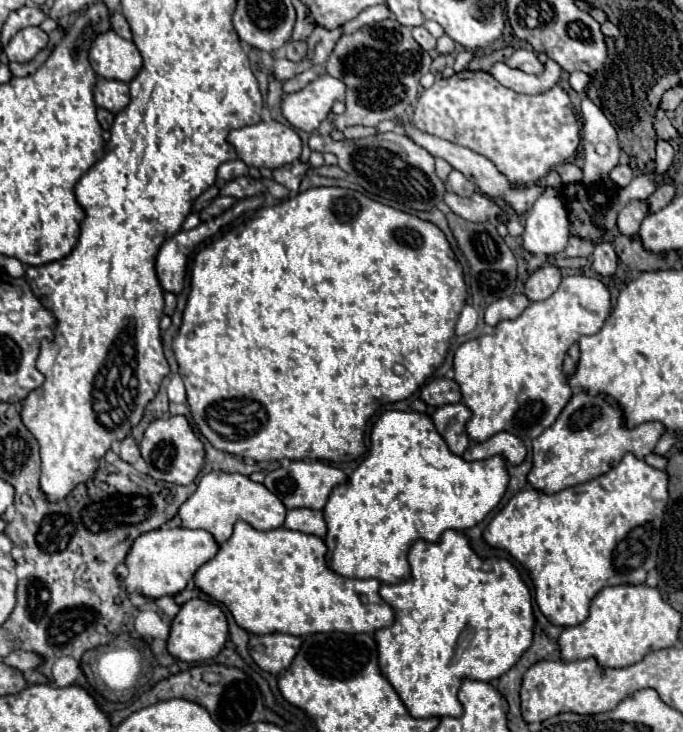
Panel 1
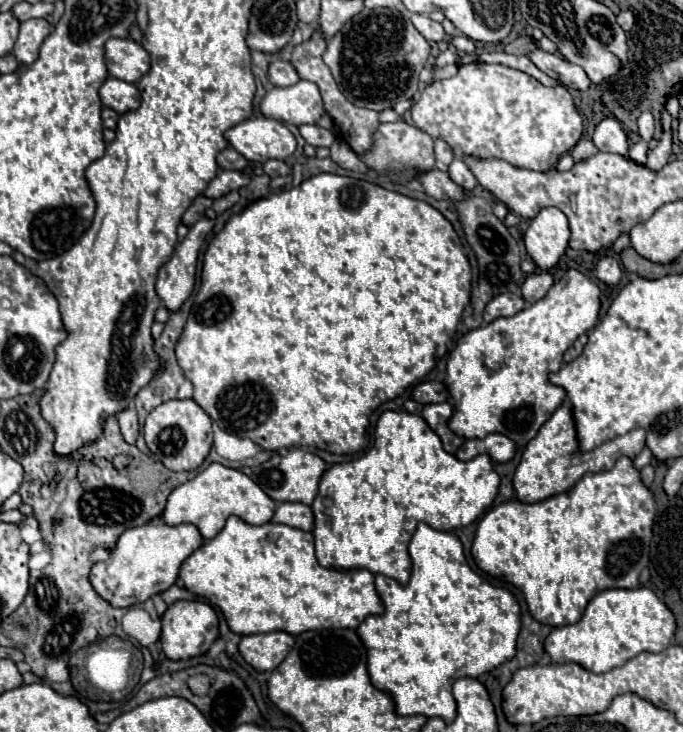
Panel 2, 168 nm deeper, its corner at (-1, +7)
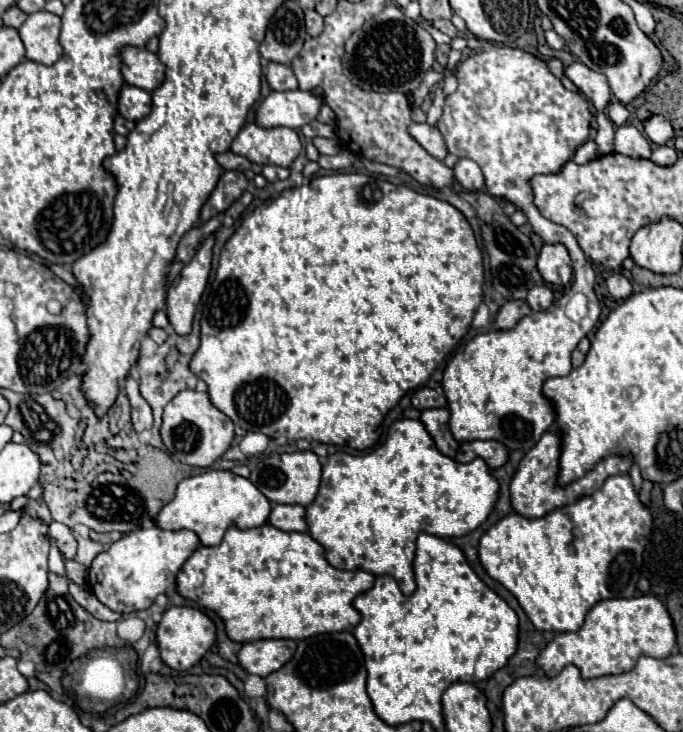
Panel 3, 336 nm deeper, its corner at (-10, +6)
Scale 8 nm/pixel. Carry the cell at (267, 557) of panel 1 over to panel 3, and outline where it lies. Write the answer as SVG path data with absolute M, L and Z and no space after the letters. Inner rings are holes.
M266 523L262 527L254 527L254 529L238 529L236 525L230 525L230 529L226 531L224 539L220 545L216 547L198 547L194 551L194 555L182 565L180 573L178 573L178 593L186 599L192 599L196 603L200 603L202 607L206 609L212 609L216 611L224 625L226 625L226 631L230 635L232 641L238 641L238 643L246 643L246 641L254 641L254 639L294 639L294 641L300 641L300 639L308 639L312 635L318 635L318 633L330 633L330 631L346 631L346 629L352 629L360 623L360 613L356 611L354 607L354 599L366 591L372 589L374 585L374 575L368 573L368 571L340 571L340 569L334 569L328 565L328 561L324 559L324 549L322 545L318 545L308 533L286 533L286 531L280 531L276 529L274 525Z

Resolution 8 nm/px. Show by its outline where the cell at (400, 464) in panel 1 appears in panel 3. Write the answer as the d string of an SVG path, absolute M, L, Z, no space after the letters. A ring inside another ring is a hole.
M418 419L394 421L388 429L384 445L364 455L334 453L322 469L320 491L312 505L306 507L308 533L326 549L326 559L336 569L362 569L372 575L392 575L402 593L410 595L414 583L414 549L418 533L432 533L438 537L462 537L474 531L488 519L498 501L498 481L484 459L476 457L472 463L458 463L438 451L426 427Z

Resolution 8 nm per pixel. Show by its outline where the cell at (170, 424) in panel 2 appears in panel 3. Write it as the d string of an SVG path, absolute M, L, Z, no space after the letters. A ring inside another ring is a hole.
M186 389L186 391L180 391L164 407L160 435L168 453L180 463L194 465L194 467L210 467L230 447L234 439L234 425L226 415L222 415L222 411L218 411L210 403L206 393Z

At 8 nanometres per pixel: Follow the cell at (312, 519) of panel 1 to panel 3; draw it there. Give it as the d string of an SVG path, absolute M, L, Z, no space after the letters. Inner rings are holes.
M272 505L268 523L282 531L308 531L306 509L302 505Z

